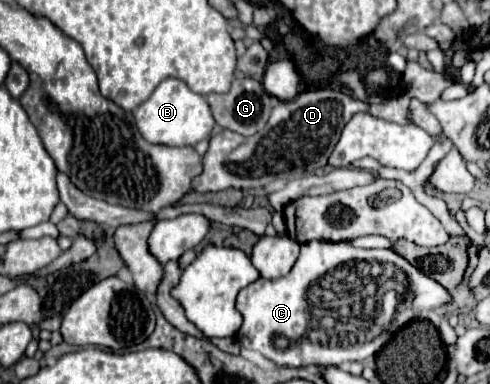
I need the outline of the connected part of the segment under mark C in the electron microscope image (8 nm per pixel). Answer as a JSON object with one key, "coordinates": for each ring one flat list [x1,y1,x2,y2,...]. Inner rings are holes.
{"coordinates":[[315,240,315,242,301,244,301,254,287,276,273,280,273,282,259,278,239,292,237,310,243,316,243,326,237,332,237,340,243,348,261,352,265,358,273,360,277,366,291,366,291,368,331,366,331,364,339,366,347,360,363,360,363,358,375,354,381,348,381,344,387,342,391,338,391,334,395,330,399,330,403,324,407,324,413,318,419,318,423,312,427,312,431,308,443,306,445,302,449,302,449,292,443,286,439,286,435,280,427,278,423,272,419,272,415,266,411,266,405,258,397,256,391,250,363,250,363,248,353,248,345,242],[371,262,391,262,397,268,401,268,407,276,407,290,403,294,401,304,397,306,395,318,379,336,369,334,369,324,361,316,351,312,351,280,357,280,359,268,363,264,371,264]]}

